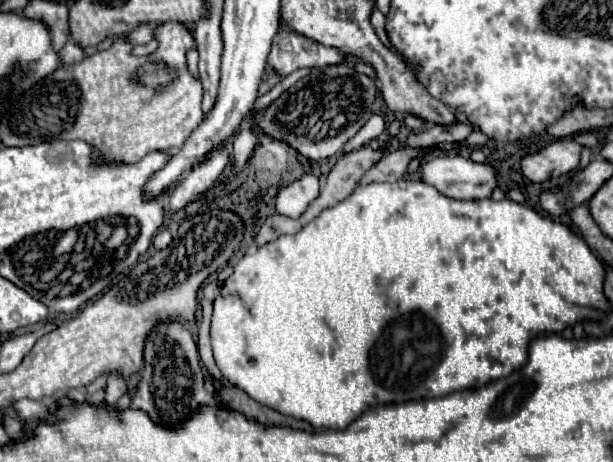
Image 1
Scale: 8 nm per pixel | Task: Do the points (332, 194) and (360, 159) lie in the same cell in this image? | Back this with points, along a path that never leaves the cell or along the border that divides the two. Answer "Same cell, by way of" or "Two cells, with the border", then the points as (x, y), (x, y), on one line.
Same cell, by way of (339, 183)

